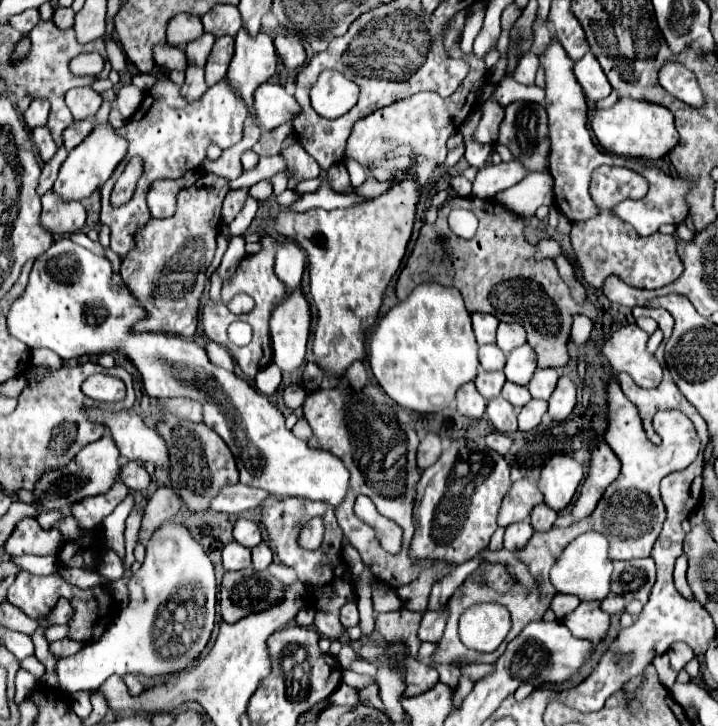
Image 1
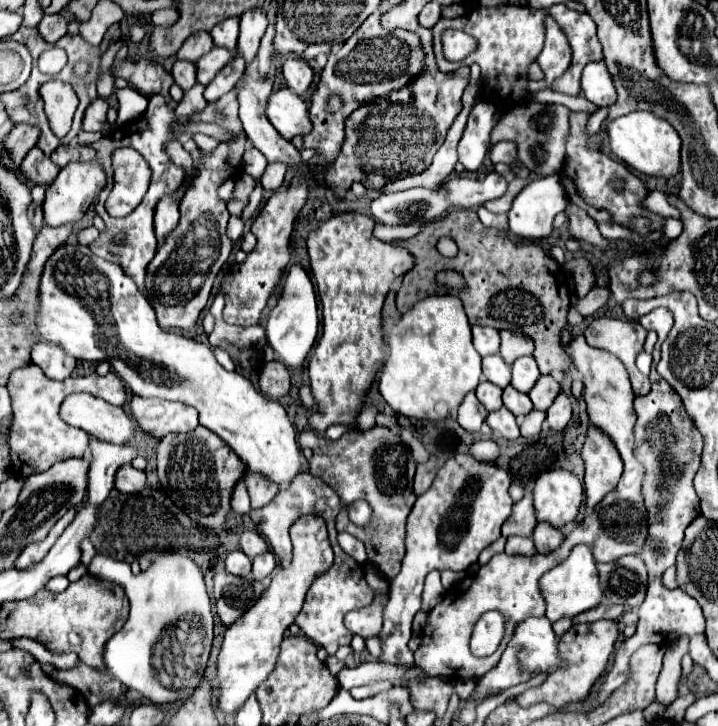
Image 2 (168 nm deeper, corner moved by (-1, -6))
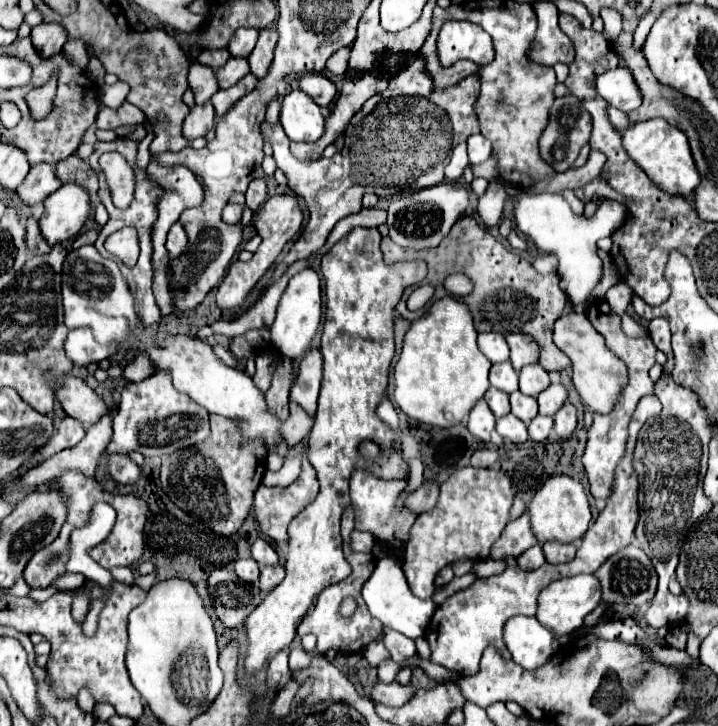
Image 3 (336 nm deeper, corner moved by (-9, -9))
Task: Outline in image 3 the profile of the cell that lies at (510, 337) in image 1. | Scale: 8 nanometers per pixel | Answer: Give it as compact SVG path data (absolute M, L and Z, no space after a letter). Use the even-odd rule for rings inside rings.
M510 333L506 336L510 348L510 362L514 370L520 370L526 364L534 364L540 358L540 346L528 334Z

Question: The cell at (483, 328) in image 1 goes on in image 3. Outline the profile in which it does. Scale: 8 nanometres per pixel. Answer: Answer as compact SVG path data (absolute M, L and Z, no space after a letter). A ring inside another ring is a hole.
M498 332L478 334L478 346L490 362L506 362L508 360L508 344L506 344L504 336Z

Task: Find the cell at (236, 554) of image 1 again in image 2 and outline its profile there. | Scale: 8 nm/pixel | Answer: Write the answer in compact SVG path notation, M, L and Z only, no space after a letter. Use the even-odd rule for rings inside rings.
M232 551L226 557L226 571L238 577L248 577L252 571L252 561L242 551Z

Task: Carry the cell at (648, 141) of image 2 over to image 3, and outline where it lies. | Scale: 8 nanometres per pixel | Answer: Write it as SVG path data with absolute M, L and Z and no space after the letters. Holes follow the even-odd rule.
M654 118L646 122L632 124L622 134L622 144L628 156L648 174L648 178L660 186L662 190L668 190L670 194L688 194L700 184L700 176L694 164L694 158L690 154L690 146L686 136L676 130L674 126L668 126L664 118Z

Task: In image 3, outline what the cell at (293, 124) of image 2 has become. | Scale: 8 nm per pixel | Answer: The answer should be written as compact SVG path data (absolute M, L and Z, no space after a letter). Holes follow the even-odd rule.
M292 90L282 100L280 124L294 142L316 142L324 134L322 108L302 90Z

